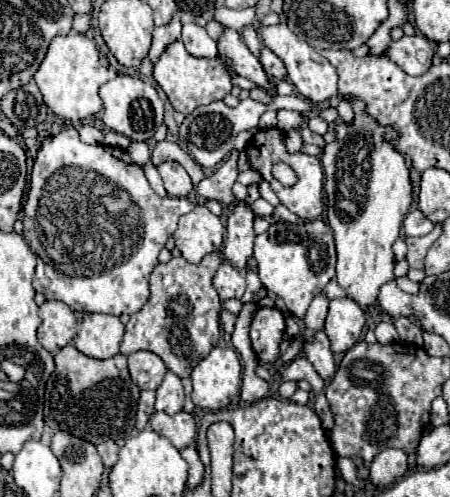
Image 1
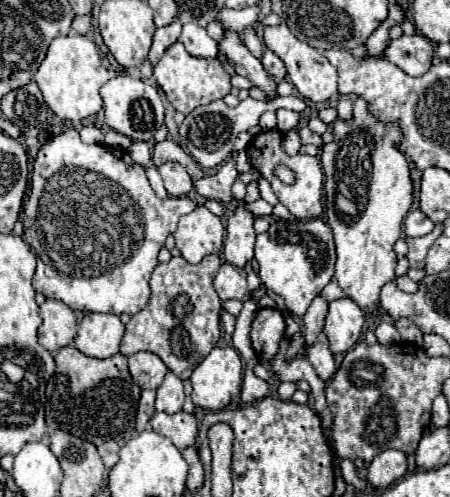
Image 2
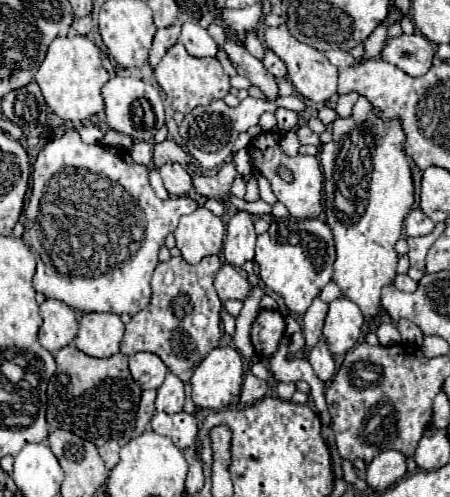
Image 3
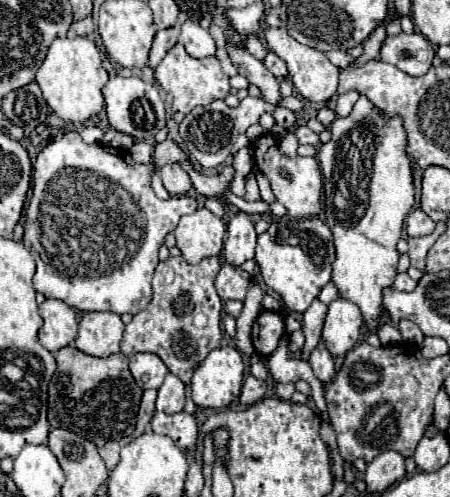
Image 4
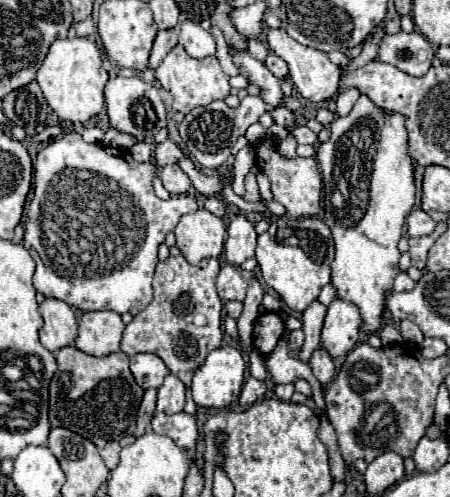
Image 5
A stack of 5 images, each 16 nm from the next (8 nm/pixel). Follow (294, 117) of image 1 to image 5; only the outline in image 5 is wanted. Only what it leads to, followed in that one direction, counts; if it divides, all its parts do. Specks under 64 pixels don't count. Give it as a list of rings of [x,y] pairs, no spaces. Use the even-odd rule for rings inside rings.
[[[274,108],[274,110],[270,112],[270,116],[274,118],[276,124],[282,124],[282,126],[286,126],[286,128],[294,124],[294,114],[292,114],[292,110],[288,110],[288,108]]]

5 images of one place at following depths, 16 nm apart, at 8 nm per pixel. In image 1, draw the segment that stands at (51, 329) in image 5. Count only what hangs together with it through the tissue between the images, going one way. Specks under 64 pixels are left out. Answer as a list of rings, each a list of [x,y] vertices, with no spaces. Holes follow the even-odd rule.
[[[46,300],[40,306],[40,318],[42,324],[38,328],[38,342],[48,350],[48,352],[58,352],[60,348],[72,344],[78,324],[74,312],[58,300]]]

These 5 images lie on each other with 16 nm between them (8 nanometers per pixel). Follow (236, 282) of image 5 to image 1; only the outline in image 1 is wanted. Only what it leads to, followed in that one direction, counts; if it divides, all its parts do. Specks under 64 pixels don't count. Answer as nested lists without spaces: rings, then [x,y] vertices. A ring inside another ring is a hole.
[[[224,262],[214,276],[214,288],[220,300],[228,300],[228,298],[240,300],[246,292],[246,280],[240,276],[240,272],[232,264]]]

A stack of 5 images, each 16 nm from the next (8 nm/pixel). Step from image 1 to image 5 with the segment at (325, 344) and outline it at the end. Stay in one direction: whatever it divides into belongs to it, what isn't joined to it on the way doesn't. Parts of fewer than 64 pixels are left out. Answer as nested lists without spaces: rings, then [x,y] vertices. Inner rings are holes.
[[[322,346],[312,354],[310,368],[312,368],[312,374],[316,376],[316,380],[322,384],[322,388],[326,388],[332,382],[334,374],[336,374],[334,362],[332,362],[332,358],[328,356],[328,352]]]

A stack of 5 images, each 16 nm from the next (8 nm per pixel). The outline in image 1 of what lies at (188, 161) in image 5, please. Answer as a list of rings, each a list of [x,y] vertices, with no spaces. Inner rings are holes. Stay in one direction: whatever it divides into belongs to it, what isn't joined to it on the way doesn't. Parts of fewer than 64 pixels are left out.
[[[232,150],[228,160],[218,168],[216,174],[212,174],[212,176],[208,176],[196,184],[196,192],[204,198],[218,200],[222,204],[236,202],[236,198],[232,196],[232,184],[238,178],[236,158],[238,158],[238,150]]]

